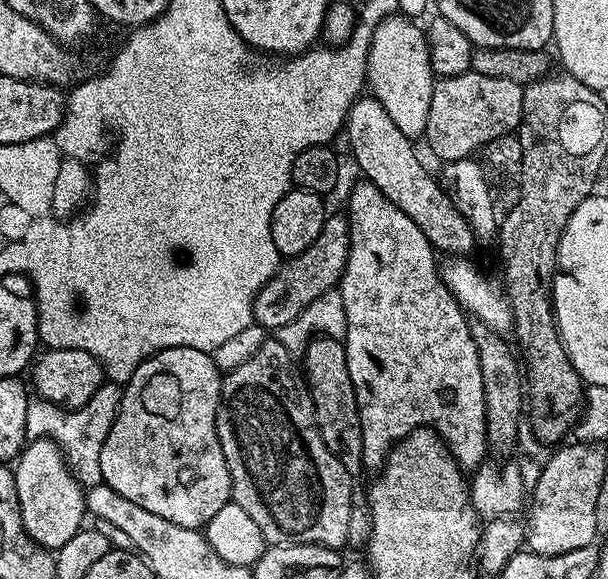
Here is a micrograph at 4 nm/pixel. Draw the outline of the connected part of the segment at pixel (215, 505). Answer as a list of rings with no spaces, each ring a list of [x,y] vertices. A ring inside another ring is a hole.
[[[190,347],[163,349],[141,362],[124,384],[121,408],[103,445],[104,483],[175,525],[204,528],[233,493],[217,436],[222,378],[210,352]]]

